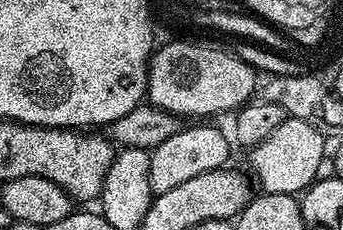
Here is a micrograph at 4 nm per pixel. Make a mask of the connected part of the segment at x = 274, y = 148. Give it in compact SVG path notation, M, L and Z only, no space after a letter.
M287 118L274 131L273 136L261 140L261 144L250 147L251 170L258 189L264 194L293 194L306 191L315 181L317 167L325 157L323 150L324 131L305 124L305 120Z

